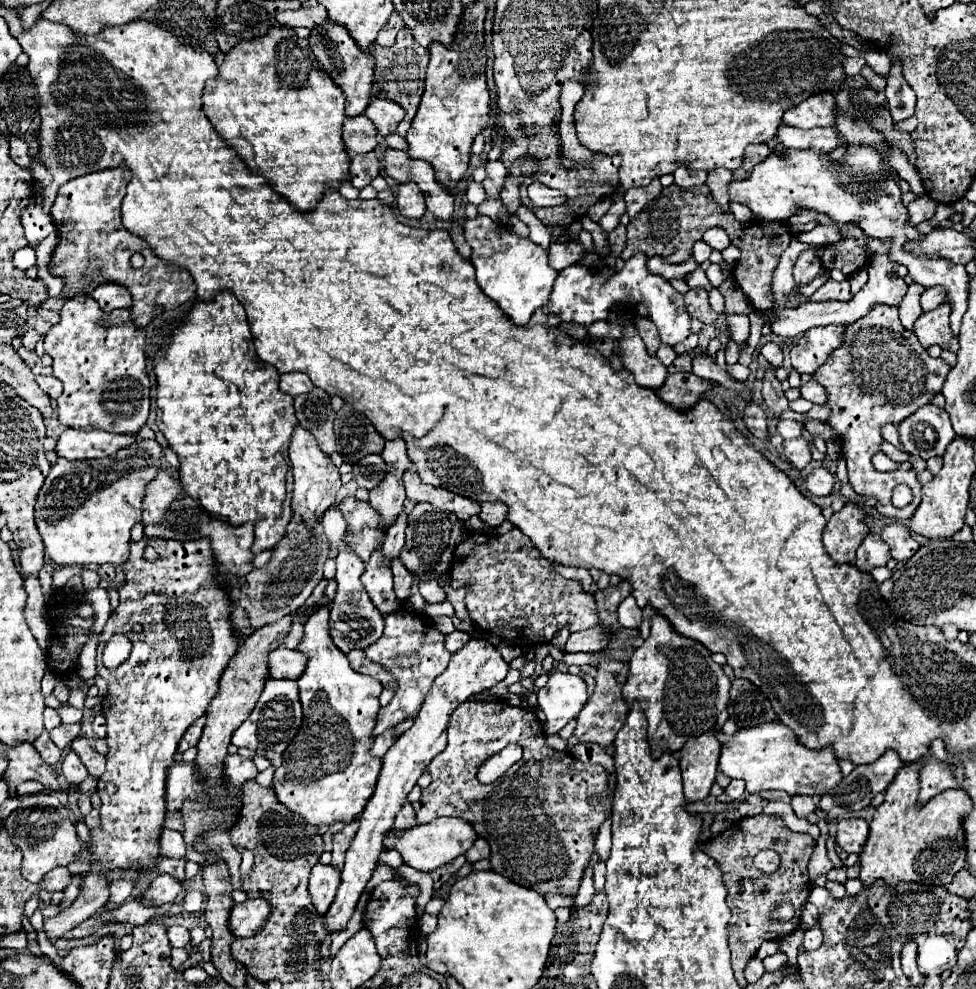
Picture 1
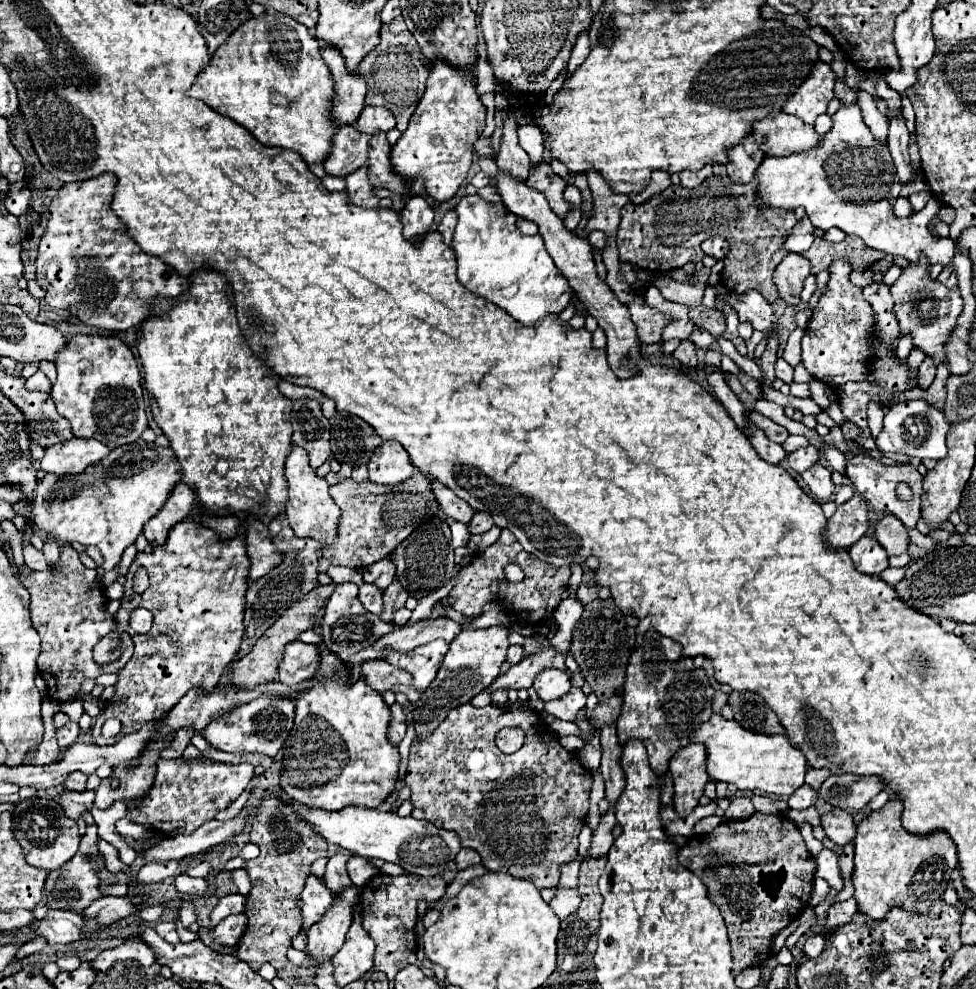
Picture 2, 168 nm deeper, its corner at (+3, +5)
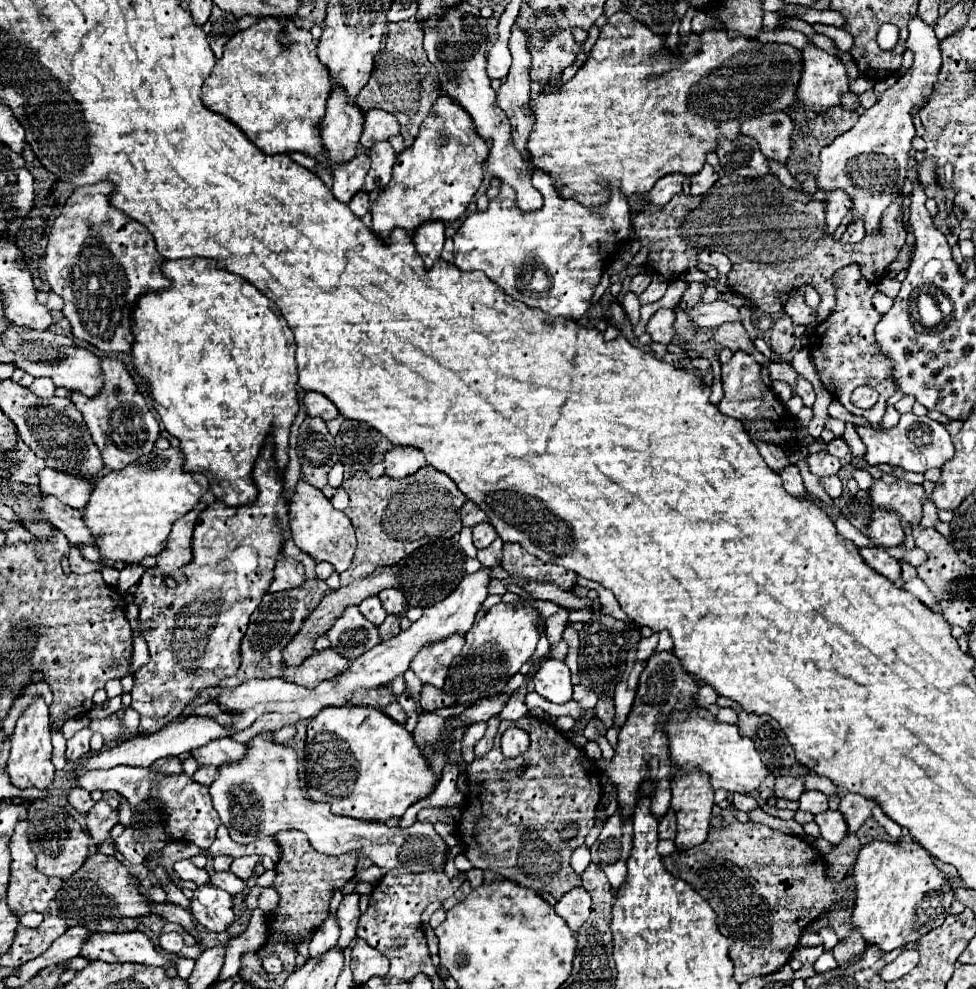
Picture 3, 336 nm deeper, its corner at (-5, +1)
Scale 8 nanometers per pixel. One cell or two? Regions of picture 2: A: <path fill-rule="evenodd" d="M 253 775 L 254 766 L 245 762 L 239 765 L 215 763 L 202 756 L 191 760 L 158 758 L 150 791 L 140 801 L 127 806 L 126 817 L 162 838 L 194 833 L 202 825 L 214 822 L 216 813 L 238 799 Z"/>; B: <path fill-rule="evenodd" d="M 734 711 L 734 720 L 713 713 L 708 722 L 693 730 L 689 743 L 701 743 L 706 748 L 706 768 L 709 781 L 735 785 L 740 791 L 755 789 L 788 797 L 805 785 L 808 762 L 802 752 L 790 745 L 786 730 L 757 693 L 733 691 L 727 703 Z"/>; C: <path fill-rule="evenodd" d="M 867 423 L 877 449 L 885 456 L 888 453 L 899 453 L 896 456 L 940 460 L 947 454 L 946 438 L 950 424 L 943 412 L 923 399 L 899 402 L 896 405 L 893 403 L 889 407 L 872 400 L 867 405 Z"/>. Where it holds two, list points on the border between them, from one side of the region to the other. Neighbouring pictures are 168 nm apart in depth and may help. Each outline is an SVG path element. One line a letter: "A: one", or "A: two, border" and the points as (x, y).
A: one
B: two, border (734, 720), (756, 733), (785, 734)
C: two, border (886, 407), (882, 427), (875, 438)

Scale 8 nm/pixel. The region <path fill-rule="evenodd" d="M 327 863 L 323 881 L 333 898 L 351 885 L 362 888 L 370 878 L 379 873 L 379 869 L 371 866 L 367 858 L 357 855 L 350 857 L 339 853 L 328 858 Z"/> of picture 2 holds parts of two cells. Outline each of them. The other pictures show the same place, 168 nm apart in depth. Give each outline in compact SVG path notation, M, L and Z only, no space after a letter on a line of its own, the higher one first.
M343 853L328 858L323 881L326 883L326 887L329 887L333 898L339 896L345 888L350 888L352 885L352 881L346 872L348 859L350 856Z
M353 855L348 859L346 872L352 881L352 885L360 889L367 884L370 878L379 873L379 869L371 866L367 858Z

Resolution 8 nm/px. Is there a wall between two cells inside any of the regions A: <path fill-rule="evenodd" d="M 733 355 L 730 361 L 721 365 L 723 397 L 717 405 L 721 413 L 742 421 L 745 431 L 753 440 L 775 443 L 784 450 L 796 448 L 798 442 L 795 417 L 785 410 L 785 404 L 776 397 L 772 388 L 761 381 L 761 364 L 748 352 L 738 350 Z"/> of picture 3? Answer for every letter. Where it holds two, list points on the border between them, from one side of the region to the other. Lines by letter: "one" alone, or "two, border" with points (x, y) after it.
A: one

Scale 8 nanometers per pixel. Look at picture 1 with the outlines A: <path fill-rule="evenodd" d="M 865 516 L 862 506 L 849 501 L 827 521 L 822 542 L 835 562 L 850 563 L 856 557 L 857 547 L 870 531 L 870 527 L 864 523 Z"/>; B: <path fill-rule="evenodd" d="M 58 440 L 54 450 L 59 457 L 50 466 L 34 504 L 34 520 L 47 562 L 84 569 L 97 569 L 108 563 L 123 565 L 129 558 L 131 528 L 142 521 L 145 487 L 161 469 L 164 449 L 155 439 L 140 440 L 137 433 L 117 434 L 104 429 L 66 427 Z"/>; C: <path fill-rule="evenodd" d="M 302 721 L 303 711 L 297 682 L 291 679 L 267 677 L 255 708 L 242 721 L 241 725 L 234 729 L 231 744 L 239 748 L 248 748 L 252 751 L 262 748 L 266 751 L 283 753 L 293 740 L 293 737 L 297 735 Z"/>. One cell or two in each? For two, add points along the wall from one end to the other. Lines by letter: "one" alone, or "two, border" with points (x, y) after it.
A: one
B: two, border (138, 439), (127, 447), (123, 447), (114, 456), (85, 459), (59, 457)
C: one

